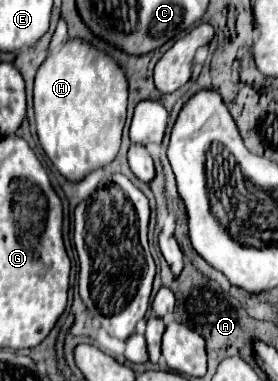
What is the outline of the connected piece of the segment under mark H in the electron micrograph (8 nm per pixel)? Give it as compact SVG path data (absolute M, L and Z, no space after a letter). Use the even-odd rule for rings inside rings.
M82 38L64 42L36 72L34 112L38 140L58 172L68 180L80 180L116 158L126 122L126 106L128 80L124 70L106 52L92 48Z

